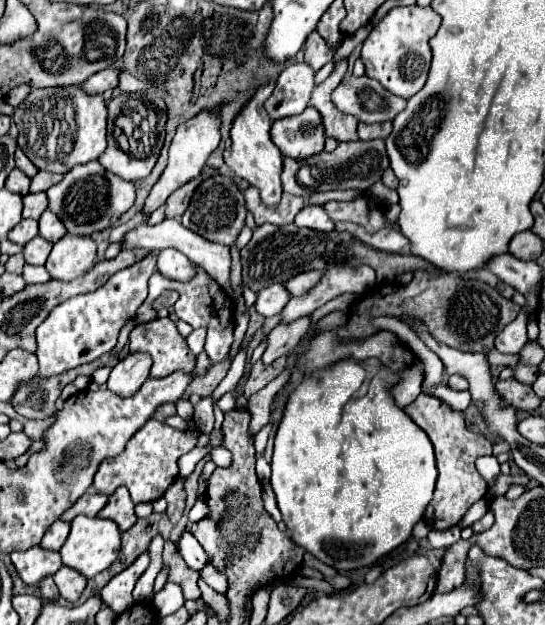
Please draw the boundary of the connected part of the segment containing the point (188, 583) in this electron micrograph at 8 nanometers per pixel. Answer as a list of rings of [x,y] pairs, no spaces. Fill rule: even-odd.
[[[165,542],[165,552],[163,552],[163,564],[171,568],[169,574],[169,582],[177,582],[183,588],[185,600],[199,600],[201,592],[197,586],[199,580],[199,572],[191,570],[185,560],[179,556],[179,552],[175,550],[173,542]]]

